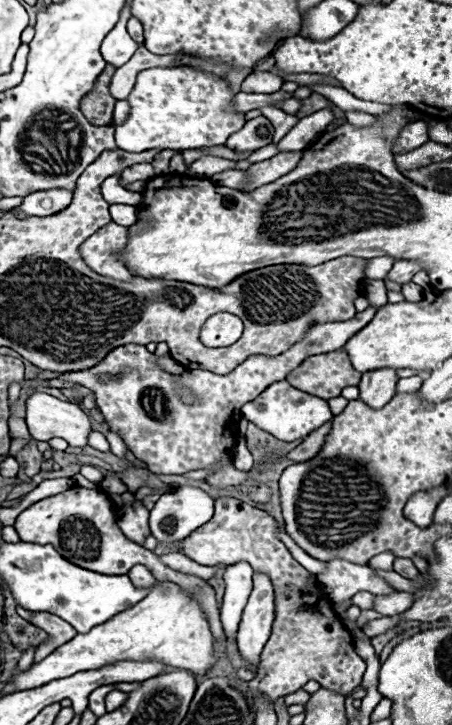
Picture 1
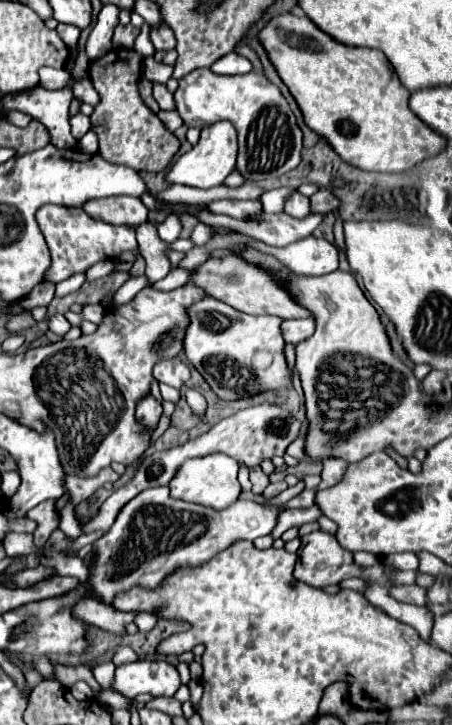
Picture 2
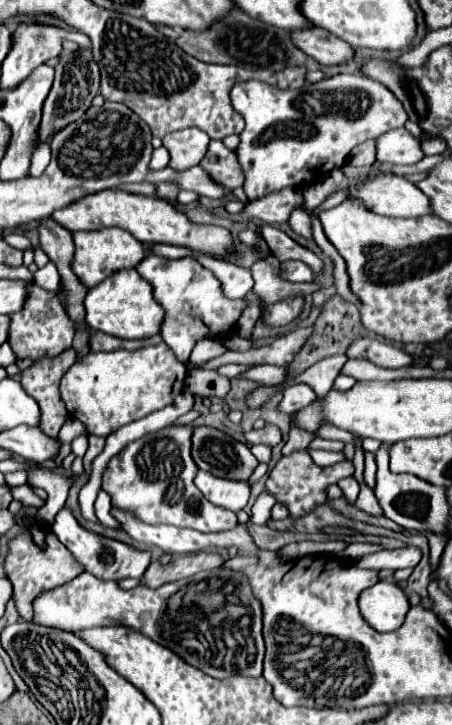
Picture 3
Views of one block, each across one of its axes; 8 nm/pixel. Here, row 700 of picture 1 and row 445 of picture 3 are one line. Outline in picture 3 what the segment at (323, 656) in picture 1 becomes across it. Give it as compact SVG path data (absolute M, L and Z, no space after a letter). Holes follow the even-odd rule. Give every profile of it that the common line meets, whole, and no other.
M266 424L266 426L260 428L260 430L250 430L250 432L246 432L244 436L246 436L246 442L248 442L250 446L254 446L254 444L276 446L276 444L282 440L280 430L278 430L274 424Z

